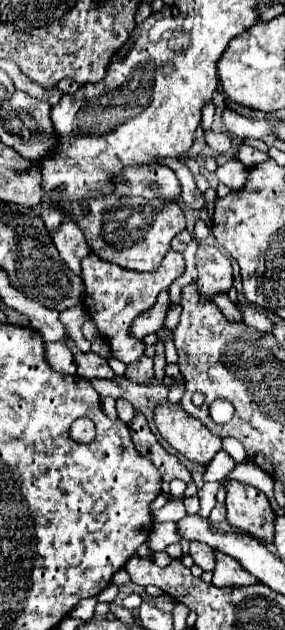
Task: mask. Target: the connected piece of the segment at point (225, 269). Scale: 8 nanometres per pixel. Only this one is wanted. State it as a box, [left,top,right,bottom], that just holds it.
[198,245,232,301]

